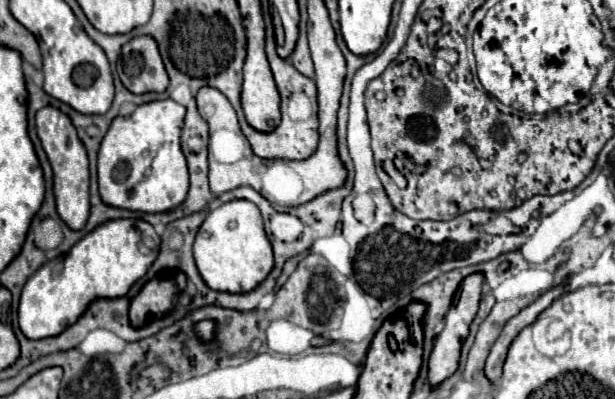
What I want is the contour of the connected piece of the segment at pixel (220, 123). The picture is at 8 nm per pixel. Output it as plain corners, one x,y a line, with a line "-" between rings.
204,86
196,96
196,104
198,104
200,116
208,122
208,126
212,126
212,128
230,128
230,130
240,128
236,112
234,112
232,104
228,102
228,98
222,92

